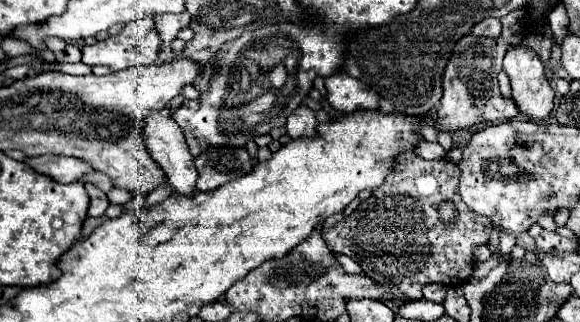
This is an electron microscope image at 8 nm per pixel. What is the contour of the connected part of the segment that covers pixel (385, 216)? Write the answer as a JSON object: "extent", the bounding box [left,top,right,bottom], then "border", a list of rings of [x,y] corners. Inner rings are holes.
{"extent":[323,154,493,302],"border":[[[407,154],[379,190],[351,216],[323,232],[323,240],[333,252],[351,256],[363,270],[395,270],[395,278],[375,280],[403,302],[419,300],[423,286],[431,282],[461,286],[473,272],[473,246],[489,244],[493,226],[461,202],[459,176],[459,166],[449,160],[423,160],[417,154]],[[445,200],[461,202],[461,220],[455,226],[443,226],[437,218],[437,204]]]}

